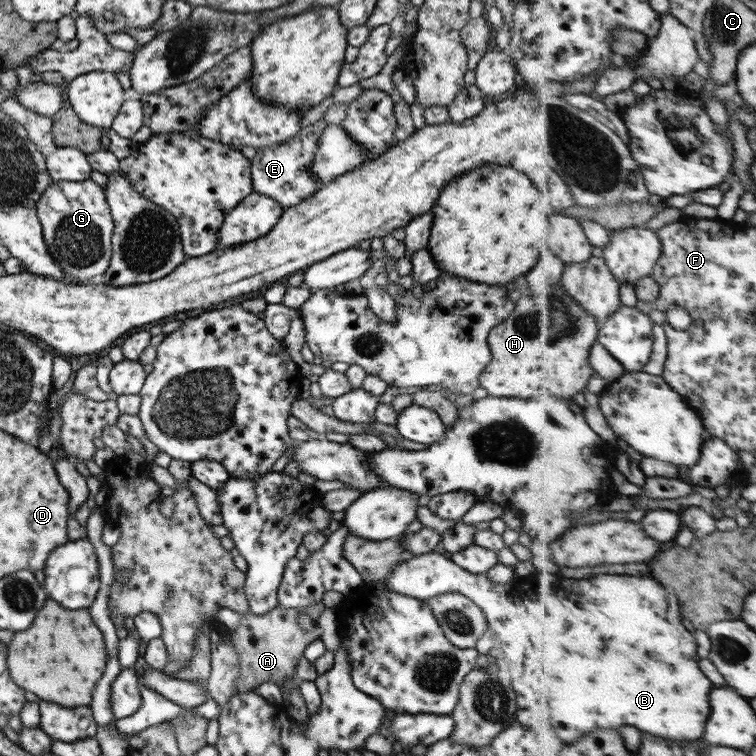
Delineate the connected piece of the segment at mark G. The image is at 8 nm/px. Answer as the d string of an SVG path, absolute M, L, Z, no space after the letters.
M91 179L52 182L37 202L37 215L48 253L72 283L105 274L111 254L114 221L104 189Z

